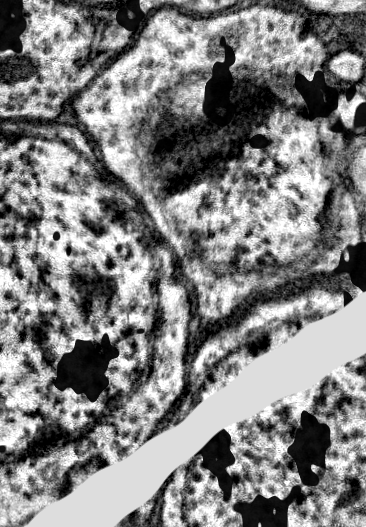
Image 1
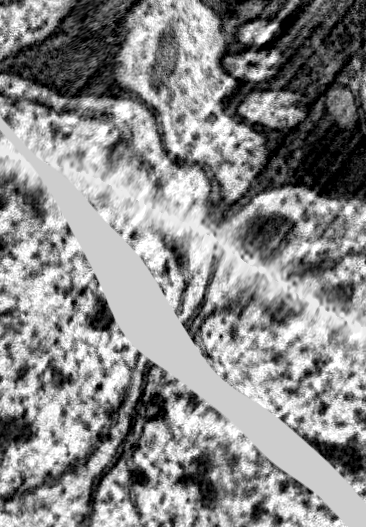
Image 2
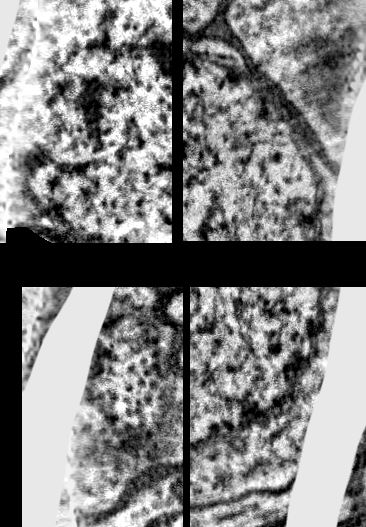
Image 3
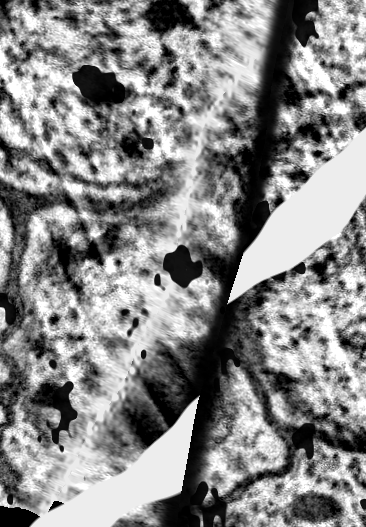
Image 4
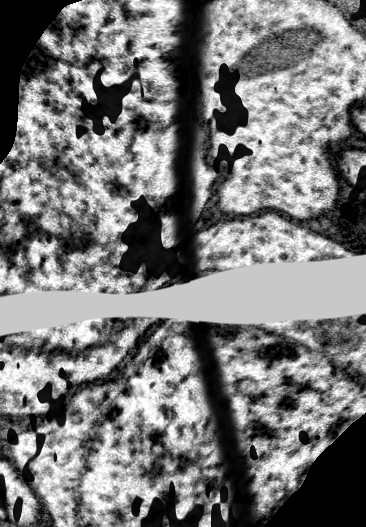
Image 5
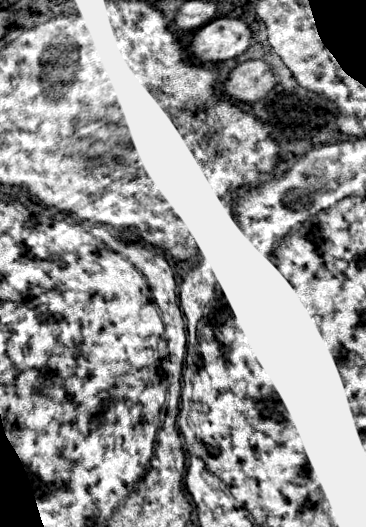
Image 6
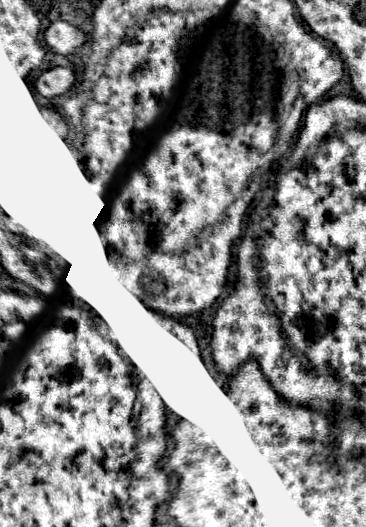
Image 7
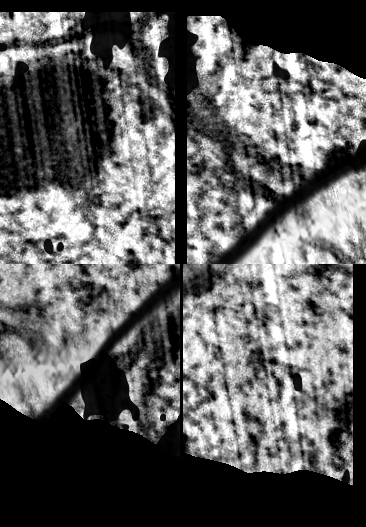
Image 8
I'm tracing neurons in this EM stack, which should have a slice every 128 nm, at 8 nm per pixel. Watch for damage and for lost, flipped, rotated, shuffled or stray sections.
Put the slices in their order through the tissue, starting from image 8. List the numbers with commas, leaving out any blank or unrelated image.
8, 7, 4, 1, 3, 6, 5, 2

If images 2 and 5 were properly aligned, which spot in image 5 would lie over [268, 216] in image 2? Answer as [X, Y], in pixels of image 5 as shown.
[273, 233]

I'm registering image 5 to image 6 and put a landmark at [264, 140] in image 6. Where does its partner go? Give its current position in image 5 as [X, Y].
[335, 218]

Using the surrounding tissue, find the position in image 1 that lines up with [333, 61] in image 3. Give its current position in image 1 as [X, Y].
[187, 152]

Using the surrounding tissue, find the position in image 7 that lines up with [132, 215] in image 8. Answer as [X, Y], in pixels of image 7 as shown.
[166, 162]

